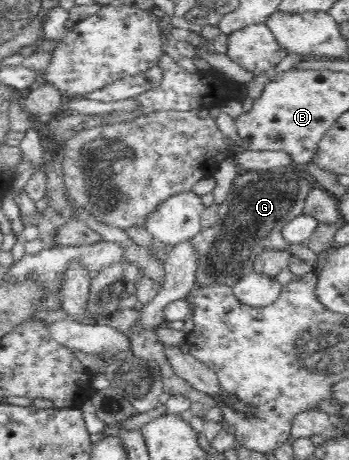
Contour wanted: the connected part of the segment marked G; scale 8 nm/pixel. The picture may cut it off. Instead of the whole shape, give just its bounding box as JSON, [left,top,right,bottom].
[189,164,317,285]

